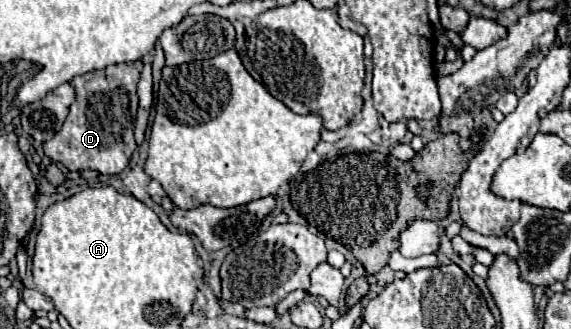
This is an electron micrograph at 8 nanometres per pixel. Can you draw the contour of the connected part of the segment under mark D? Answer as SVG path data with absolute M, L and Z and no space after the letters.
M143 63L111 65L103 71L91 71L71 81L75 89L75 103L63 123L63 127L51 137L43 151L53 163L63 163L69 171L95 169L103 175L121 173L129 161L137 143L133 139L133 121L137 115L137 81Z

